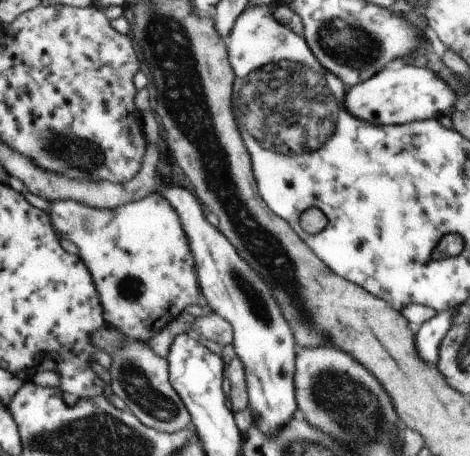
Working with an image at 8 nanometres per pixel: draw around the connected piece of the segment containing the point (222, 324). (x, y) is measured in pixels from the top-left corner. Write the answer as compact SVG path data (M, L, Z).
M213 310L204 317L197 317L192 330L201 338L216 342L221 347L234 344L234 326Z

